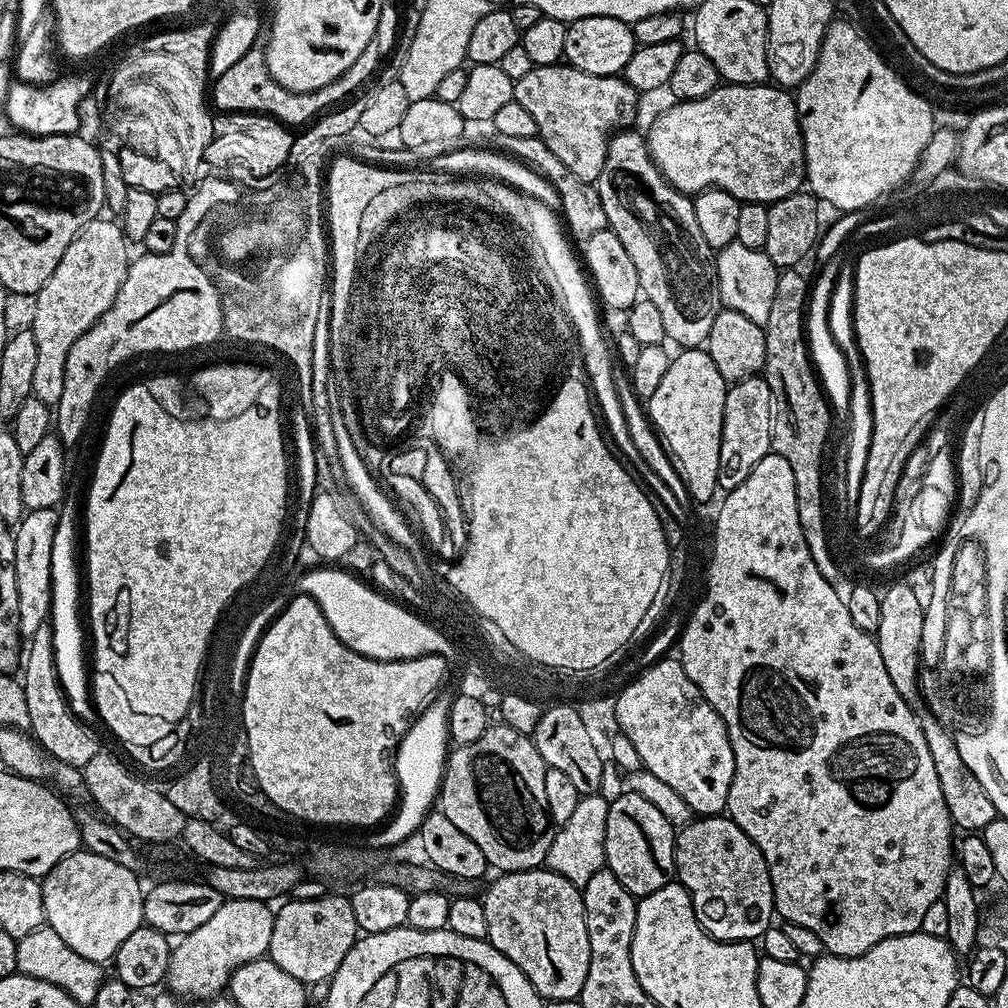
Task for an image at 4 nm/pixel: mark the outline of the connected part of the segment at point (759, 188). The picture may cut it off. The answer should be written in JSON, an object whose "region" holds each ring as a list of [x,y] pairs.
{"region":[[[771,83],[763,84],[729,84],[715,88],[706,98],[697,100],[681,100],[673,103],[673,108],[668,108],[652,124],[652,129],[646,132],[648,142],[648,152],[652,156],[652,161],[656,164],[656,169],[674,185],[679,192],[695,194],[704,191],[706,188],[721,188],[726,190],[726,194],[734,194],[734,198],[745,204],[772,204],[775,200],[786,198],[790,194],[801,191],[805,187],[804,179],[804,143],[802,142],[802,130],[800,129],[800,119],[796,113],[796,102],[791,91]]]}

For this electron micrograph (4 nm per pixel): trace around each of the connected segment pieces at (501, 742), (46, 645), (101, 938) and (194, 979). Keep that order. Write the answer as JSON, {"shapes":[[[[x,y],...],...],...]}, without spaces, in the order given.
{"shapes":[[[[501,722],[489,726],[478,742],[453,747],[446,757],[444,778],[438,793],[439,811],[444,812],[446,818],[450,818],[450,822],[462,830],[462,834],[473,840],[482,854],[486,854],[486,862],[497,873],[538,868],[548,859],[554,832],[550,827],[546,806],[545,767],[531,735],[519,733]]],[[[51,623],[38,626],[36,633],[27,641],[26,655],[22,660],[22,672],[23,668],[24,676],[22,676],[22,683],[27,709],[30,714],[30,726],[32,728],[30,732],[36,743],[53,760],[61,760],[62,762],[70,762],[71,764],[79,764],[81,766],[86,762],[90,762],[90,758],[94,758],[94,754],[101,751],[102,744],[96,741],[95,734],[84,725],[87,723],[81,717],[75,716],[72,713],[72,709],[68,707],[68,698],[64,694],[64,689],[60,687],[60,675],[56,669],[56,651],[52,645]]],[[[87,850],[71,852],[66,858],[59,860],[42,877],[42,902],[44,903],[44,919],[47,927],[52,928],[54,934],[58,934],[58,938],[62,938],[62,942],[66,942],[66,946],[70,946],[70,950],[75,950],[77,954],[82,954],[82,958],[90,958],[95,964],[99,965],[103,965],[105,963],[104,960],[111,961],[118,949],[122,946],[122,942],[126,942],[126,938],[130,938],[130,934],[134,934],[134,930],[138,930],[144,924],[145,889],[143,887],[140,888],[140,880],[136,875],[137,873],[133,869],[127,868],[126,866],[118,866],[118,862],[110,862],[110,858],[102,858],[100,855]]],[[[225,900],[205,925],[198,926],[173,945],[171,958],[168,959],[167,989],[175,997],[192,998],[197,1002],[218,996],[227,987],[234,969],[267,955],[274,916],[275,911],[267,901]]]]}

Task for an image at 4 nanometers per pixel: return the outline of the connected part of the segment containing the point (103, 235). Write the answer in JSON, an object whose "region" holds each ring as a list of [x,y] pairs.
{"region":[[[97,218],[90,221],[83,230],[66,246],[62,262],[54,266],[54,274],[45,282],[34,297],[36,309],[32,312],[30,327],[34,340],[38,342],[38,362],[34,370],[32,395],[50,406],[62,398],[62,382],[66,370],[66,354],[70,346],[86,334],[110,310],[118,290],[128,273],[130,255],[129,241],[124,229],[115,219]]]}

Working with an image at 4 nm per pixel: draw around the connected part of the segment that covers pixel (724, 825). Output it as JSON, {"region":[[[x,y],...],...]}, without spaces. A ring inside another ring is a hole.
{"region":[[[724,814],[693,818],[675,837],[676,876],[690,894],[696,921],[715,940],[759,941],[774,924],[772,879],[762,850]]]}

